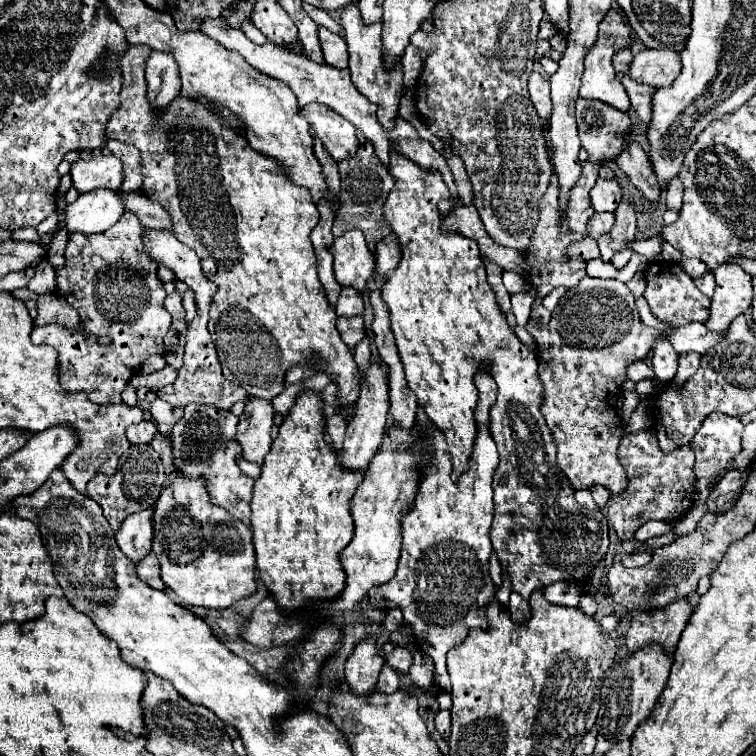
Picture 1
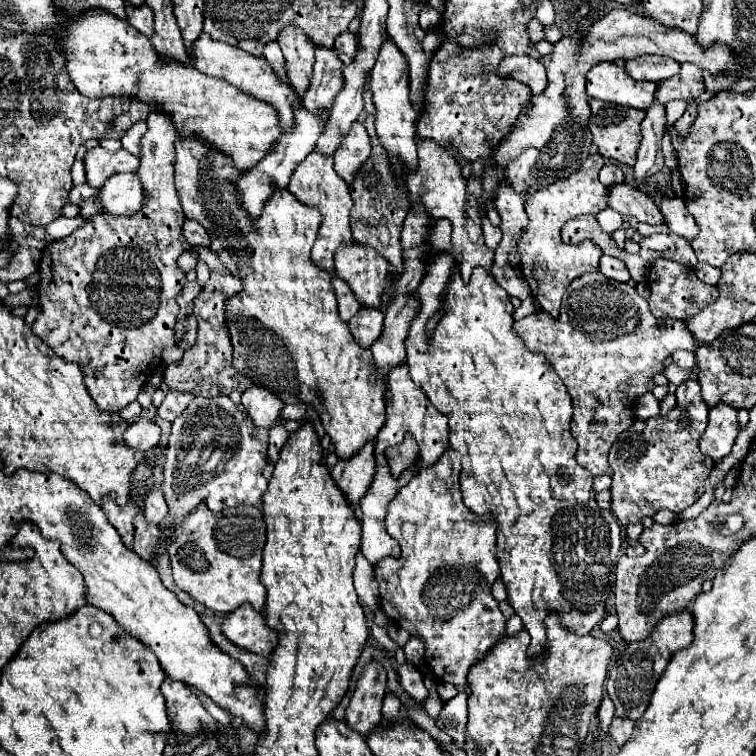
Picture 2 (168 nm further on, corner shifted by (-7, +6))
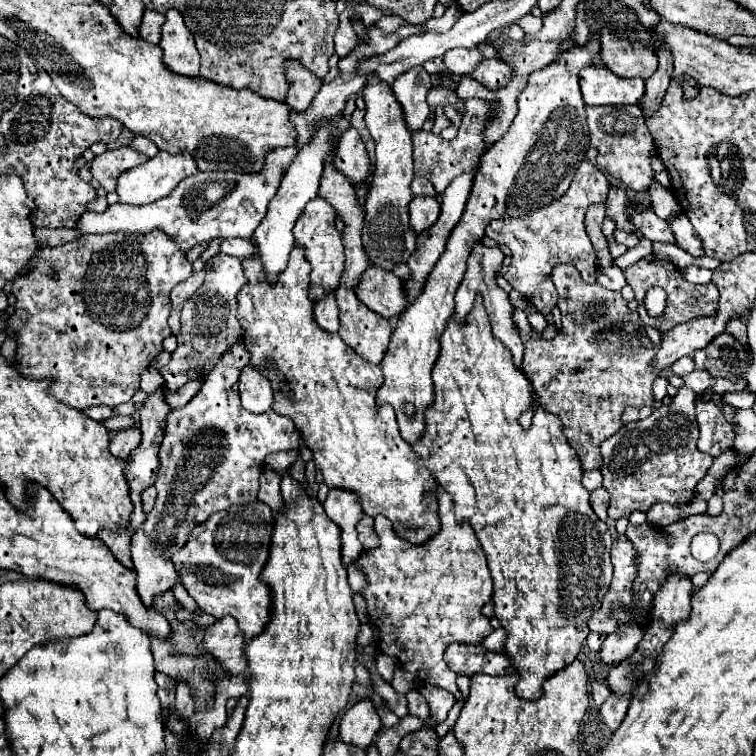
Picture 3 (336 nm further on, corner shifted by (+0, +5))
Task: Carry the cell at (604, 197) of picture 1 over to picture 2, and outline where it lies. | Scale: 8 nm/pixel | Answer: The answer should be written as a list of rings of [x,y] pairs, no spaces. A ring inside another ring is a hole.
[[[611,184],[607,188],[607,206],[617,210],[623,216],[635,216],[639,222],[659,224],[663,222],[663,214],[653,204],[653,200],[639,188],[629,184]]]

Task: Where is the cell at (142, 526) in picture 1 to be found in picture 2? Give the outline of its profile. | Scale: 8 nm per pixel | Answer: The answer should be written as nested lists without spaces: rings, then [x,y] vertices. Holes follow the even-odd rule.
[[[153,490],[147,498],[145,498],[145,506],[143,506],[143,516],[147,522],[151,524],[161,524],[163,518],[167,516],[167,502],[163,498],[163,492],[161,490]]]

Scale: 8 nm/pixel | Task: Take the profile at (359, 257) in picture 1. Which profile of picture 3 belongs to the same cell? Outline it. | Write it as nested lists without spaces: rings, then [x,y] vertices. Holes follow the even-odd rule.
[[[372,264],[362,275],[362,281],[356,285],[356,295],[368,309],[384,319],[398,317],[408,305],[404,281],[394,273],[380,271],[380,267]]]

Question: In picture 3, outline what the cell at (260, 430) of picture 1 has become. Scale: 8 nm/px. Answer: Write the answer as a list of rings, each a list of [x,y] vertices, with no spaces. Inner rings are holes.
[[[246,365],[240,373],[240,381],[238,381],[238,387],[240,387],[240,399],[242,399],[242,405],[246,407],[246,411],[250,413],[264,413],[272,407],[272,385],[270,381],[260,375],[258,369]]]

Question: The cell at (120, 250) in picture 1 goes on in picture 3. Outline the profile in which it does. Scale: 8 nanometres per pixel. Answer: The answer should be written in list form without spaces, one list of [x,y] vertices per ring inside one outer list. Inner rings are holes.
[[[160,231],[130,235],[130,239],[126,241],[126,233],[84,235],[54,249],[40,249],[32,275],[16,279],[12,287],[16,305],[6,321],[6,333],[16,337],[16,369],[26,379],[52,381],[48,395],[80,411],[92,405],[114,407],[132,399],[140,373],[150,367],[162,351],[162,339],[170,335],[170,291],[192,275],[192,263]],[[48,271],[60,271],[60,279],[48,279]]]

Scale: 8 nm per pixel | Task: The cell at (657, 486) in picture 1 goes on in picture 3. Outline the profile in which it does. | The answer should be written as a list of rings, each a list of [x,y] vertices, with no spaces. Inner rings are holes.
[[[680,387],[670,403],[654,411],[654,417],[626,423],[612,439],[602,443],[604,465],[600,471],[604,475],[604,489],[610,493],[610,519],[628,517],[632,511],[648,511],[658,501],[684,505],[694,499],[698,481],[714,461],[696,449],[698,423],[694,405],[696,393]]]

